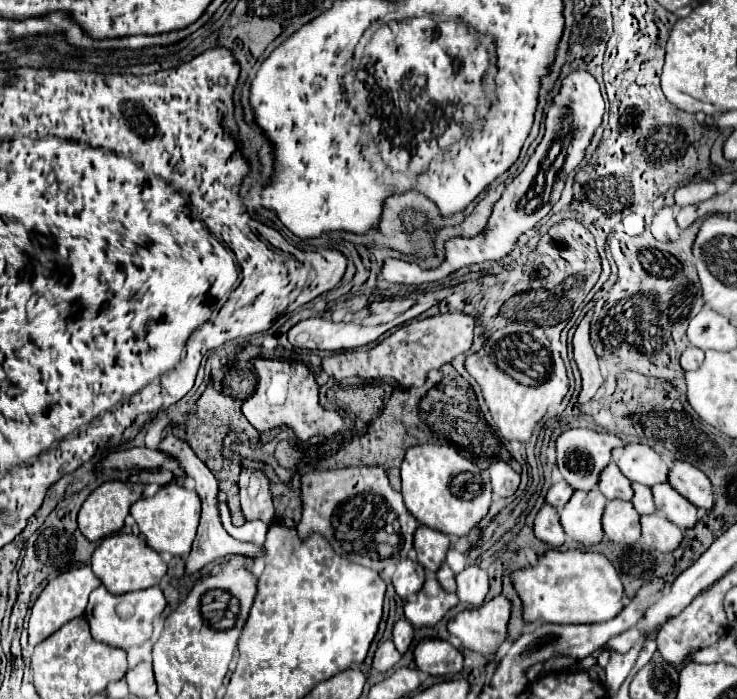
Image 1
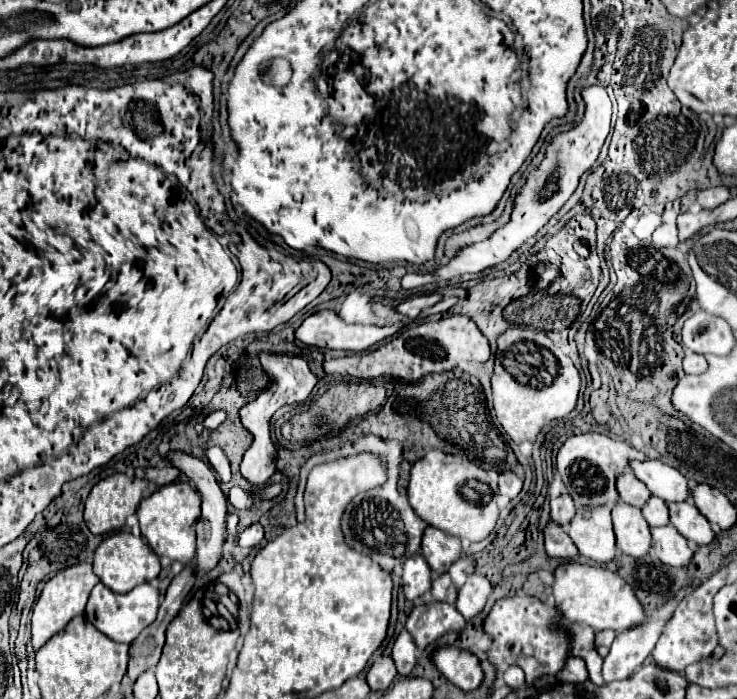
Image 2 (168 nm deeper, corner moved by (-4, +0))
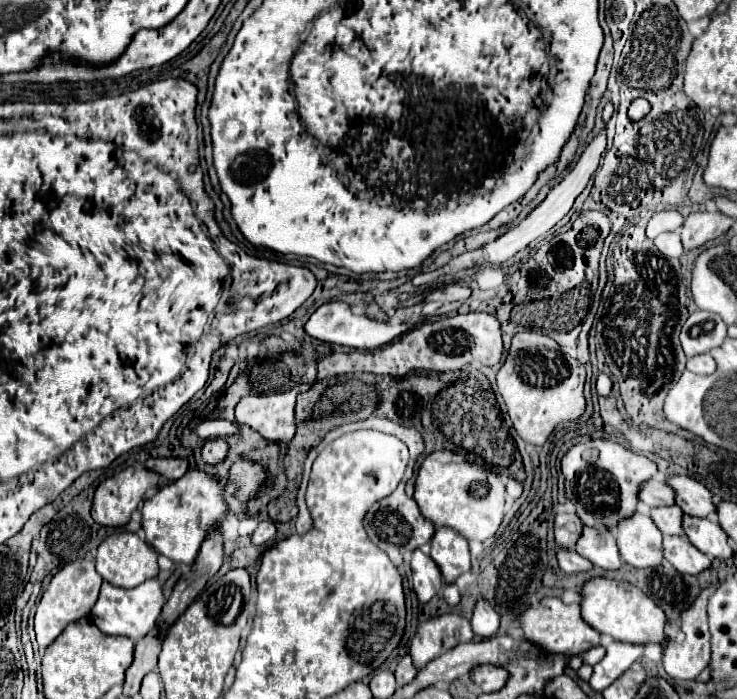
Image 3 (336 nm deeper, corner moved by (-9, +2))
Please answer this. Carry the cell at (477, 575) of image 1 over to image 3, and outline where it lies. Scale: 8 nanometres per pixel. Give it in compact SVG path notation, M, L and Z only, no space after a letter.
M485 598L475 602L471 626L473 626L473 632L477 636L483 636L483 638L491 638L497 632L497 628L499 628L499 614L493 610L493 606Z

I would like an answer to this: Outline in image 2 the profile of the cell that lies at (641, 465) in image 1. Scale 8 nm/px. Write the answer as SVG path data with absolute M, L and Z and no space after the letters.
M646 460L646 462L630 462L632 472L642 480L648 490L662 498L664 502L686 502L690 500L688 480L668 464L660 460Z

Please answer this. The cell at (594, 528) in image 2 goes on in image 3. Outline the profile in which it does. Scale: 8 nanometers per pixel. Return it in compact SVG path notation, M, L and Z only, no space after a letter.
M583 528L581 538L577 540L577 552L591 560L595 566L605 570L617 570L621 566L619 548L611 530L603 528Z

